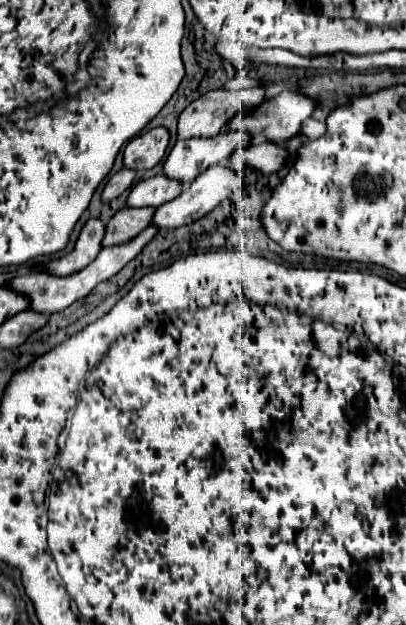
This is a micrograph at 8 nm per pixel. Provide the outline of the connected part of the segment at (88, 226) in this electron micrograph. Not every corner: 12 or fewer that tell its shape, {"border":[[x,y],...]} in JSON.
{"border":[[89,219],[75,249],[45,263],[53,275],[85,269],[101,251],[105,223]]}

